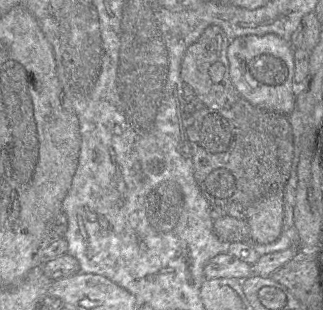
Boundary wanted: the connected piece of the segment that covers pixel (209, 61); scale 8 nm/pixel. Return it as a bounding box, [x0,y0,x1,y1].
[180,26,240,108]

